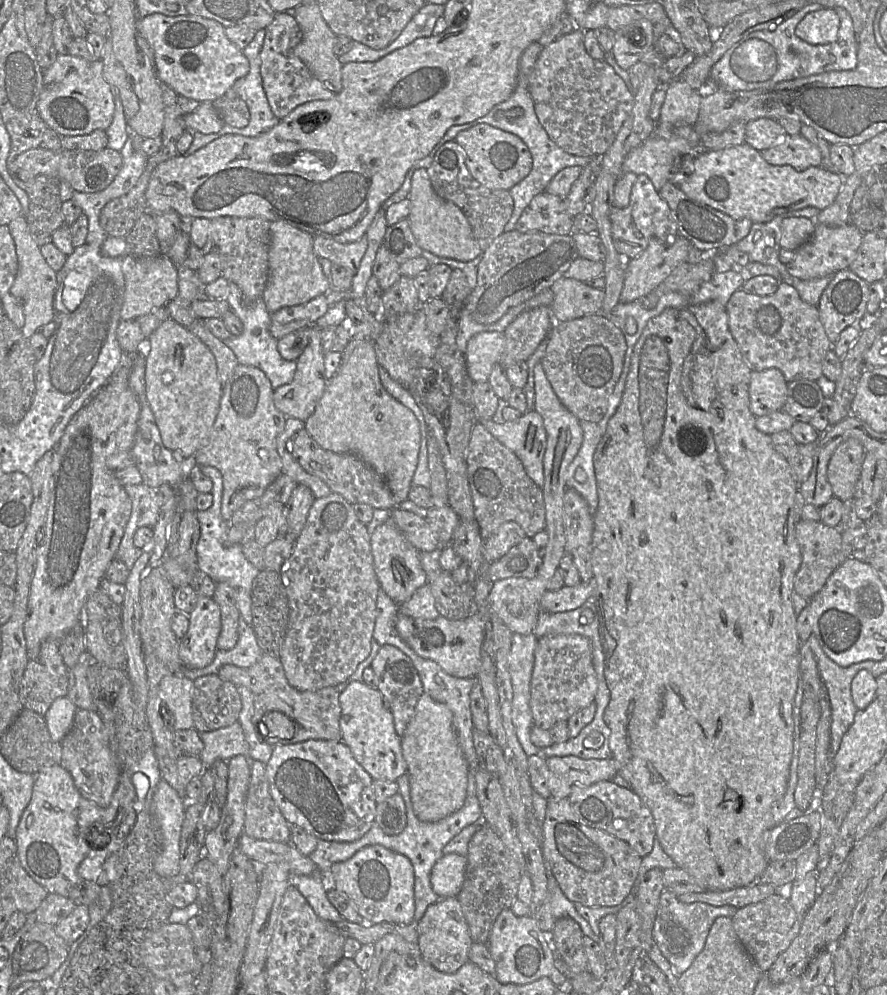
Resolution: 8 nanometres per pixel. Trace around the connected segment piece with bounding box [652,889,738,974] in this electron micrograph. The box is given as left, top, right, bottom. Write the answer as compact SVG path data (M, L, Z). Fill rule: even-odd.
M669 889L661 893L653 926L653 939L663 956L679 974L685 972L703 950L709 930L718 917L732 917L737 907L733 905L714 906L705 902L683 903Z

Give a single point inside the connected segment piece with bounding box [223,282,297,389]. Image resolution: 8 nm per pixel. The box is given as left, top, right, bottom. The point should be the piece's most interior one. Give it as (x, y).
(255, 346)

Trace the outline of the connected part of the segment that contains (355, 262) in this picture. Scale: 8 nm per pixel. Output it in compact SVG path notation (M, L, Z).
M365 235L351 243L340 243L323 236L313 238L313 250L319 258L328 259L353 272L359 268L367 246L368 241Z

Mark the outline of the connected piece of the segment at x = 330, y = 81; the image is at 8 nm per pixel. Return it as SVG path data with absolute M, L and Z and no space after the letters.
M301 3L293 9L293 16L302 32L301 41L293 49L295 56L308 67L318 80L327 85L335 94L339 94L342 89L341 70L343 64L334 53L334 45L338 36L334 34L325 22L316 3Z

